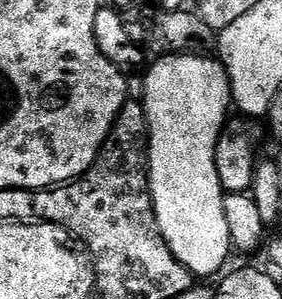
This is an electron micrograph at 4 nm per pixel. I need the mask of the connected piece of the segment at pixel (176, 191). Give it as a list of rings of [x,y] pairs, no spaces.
[[[198,52],[188,54],[168,54],[157,59],[158,62],[149,67],[145,71],[146,87],[141,99],[141,103],[146,108],[146,125],[148,127],[148,169],[150,171],[150,194],[154,198],[154,211],[158,217],[160,224],[160,232],[164,236],[164,240],[168,244],[168,248],[172,248],[172,252],[176,256],[176,260],[180,260],[180,264],[184,264],[199,279],[206,280],[209,274],[214,274],[226,262],[226,257],[232,254],[230,245],[230,233],[228,232],[228,219],[224,216],[224,200],[226,194],[220,184],[220,176],[216,172],[216,144],[218,138],[222,134],[222,127],[228,121],[228,115],[232,110],[232,99],[230,96],[230,77],[226,74],[226,67],[221,61],[215,60],[213,57],[203,56]]]

